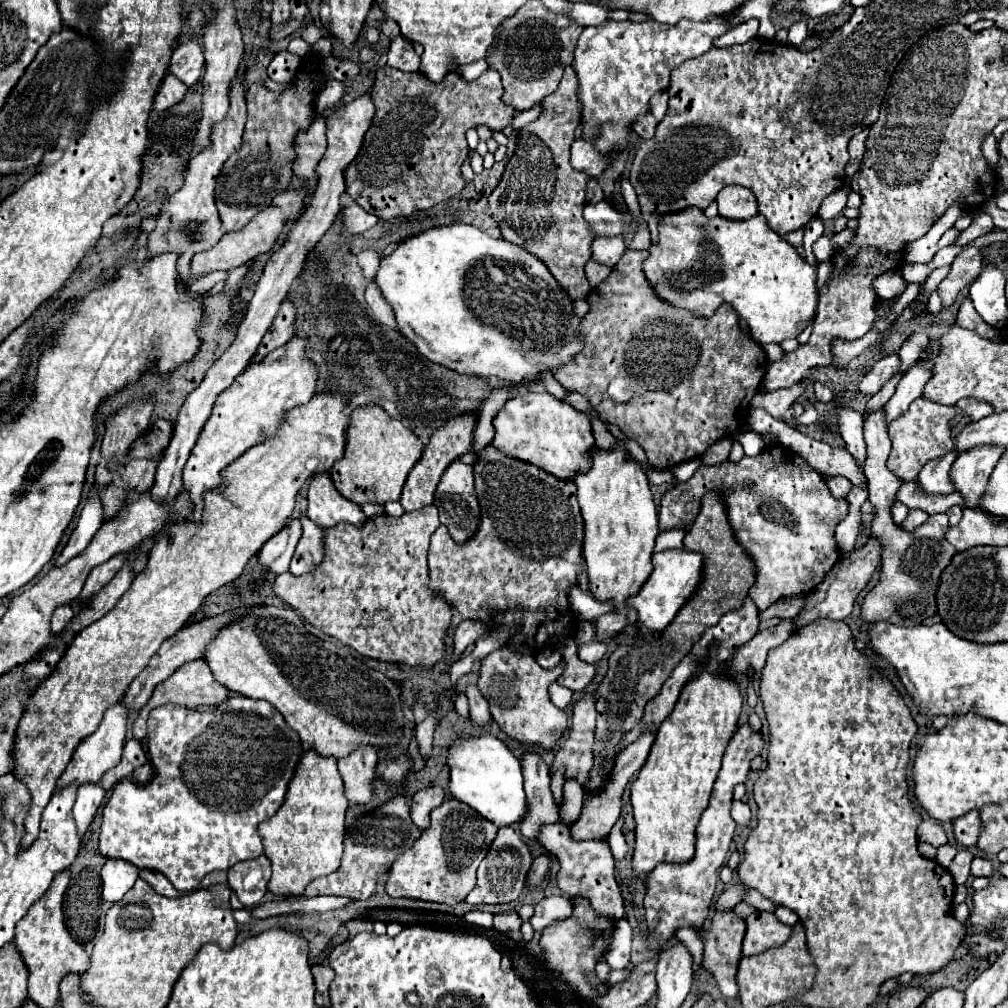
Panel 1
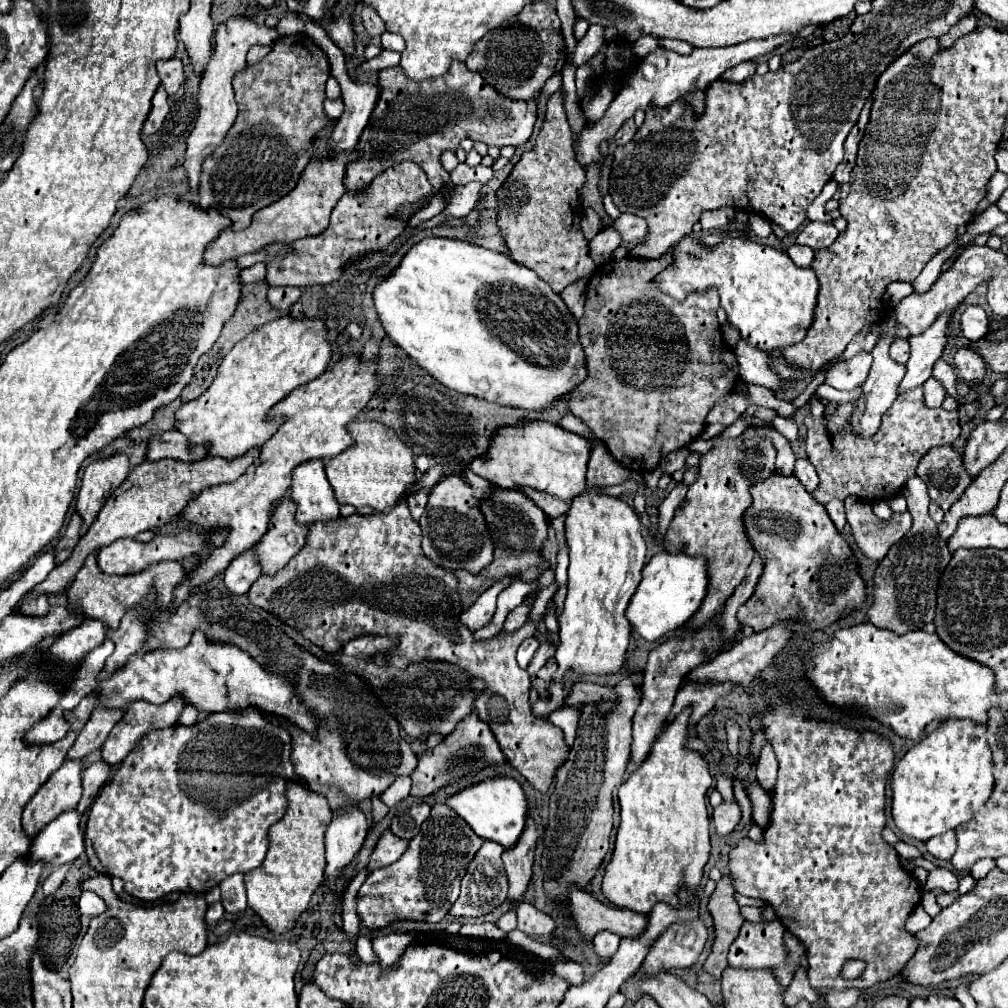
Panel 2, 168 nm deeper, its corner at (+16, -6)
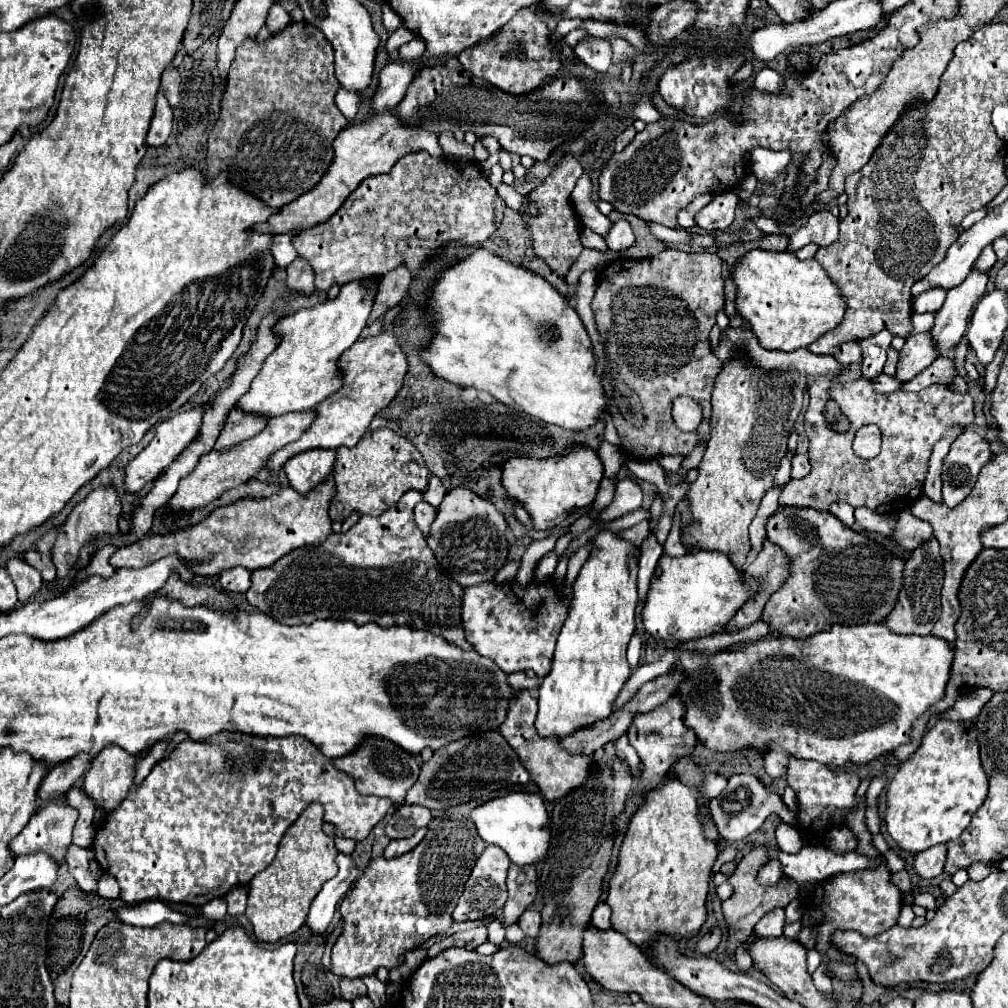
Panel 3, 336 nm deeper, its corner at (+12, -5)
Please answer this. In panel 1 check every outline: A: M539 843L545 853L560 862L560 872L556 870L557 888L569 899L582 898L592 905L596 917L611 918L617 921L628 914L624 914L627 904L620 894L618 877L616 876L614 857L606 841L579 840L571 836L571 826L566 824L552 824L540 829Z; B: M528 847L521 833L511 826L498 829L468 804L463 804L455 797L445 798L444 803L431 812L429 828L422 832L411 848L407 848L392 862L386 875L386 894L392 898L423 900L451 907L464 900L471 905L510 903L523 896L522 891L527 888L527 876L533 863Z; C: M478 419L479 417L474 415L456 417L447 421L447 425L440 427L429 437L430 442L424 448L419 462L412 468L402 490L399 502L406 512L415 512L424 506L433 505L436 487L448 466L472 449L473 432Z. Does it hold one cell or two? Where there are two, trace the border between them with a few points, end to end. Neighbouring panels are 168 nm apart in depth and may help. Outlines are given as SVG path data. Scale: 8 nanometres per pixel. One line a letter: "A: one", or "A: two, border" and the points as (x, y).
A: one
B: two, border (498, 829), (485, 856), (477, 866), (476, 883), (465, 896), (465, 899)
C: one

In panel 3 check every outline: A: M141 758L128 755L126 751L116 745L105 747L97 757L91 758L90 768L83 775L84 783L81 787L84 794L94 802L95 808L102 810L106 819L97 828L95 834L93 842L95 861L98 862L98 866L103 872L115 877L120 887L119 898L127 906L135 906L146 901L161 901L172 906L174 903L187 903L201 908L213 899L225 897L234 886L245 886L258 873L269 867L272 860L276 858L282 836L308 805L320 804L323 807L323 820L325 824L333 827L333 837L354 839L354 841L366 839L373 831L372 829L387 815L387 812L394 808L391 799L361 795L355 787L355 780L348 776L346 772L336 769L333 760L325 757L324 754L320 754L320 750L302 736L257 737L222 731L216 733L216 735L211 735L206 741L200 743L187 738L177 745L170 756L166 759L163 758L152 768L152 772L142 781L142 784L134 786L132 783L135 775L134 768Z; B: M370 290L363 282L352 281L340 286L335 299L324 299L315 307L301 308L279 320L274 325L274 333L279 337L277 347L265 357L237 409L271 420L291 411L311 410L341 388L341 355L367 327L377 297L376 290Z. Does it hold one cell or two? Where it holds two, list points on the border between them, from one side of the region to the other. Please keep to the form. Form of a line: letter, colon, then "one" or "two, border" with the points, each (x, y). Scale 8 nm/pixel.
A: two, border (133, 785), (119, 804), (104, 815)
B: one

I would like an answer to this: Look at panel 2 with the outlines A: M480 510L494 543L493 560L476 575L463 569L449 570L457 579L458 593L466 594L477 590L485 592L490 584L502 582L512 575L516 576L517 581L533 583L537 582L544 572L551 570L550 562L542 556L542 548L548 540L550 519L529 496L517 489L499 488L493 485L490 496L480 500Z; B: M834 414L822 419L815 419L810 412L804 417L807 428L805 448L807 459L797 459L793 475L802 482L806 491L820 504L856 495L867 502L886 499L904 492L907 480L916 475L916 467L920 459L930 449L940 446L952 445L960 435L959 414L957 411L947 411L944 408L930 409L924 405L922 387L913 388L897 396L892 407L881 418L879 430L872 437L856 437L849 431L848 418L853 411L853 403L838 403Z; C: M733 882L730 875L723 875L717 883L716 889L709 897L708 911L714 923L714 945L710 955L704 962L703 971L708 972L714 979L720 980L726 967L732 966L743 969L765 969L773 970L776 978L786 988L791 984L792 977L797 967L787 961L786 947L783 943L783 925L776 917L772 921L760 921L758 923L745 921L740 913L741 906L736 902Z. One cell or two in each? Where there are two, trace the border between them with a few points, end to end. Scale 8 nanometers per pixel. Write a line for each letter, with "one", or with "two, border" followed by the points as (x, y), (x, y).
A: one
B: two, border (807, 459), (819, 478), (819, 483), (811, 494)
C: two, border (745, 921), (729, 945), (726, 957), (726, 961), (729, 964)

